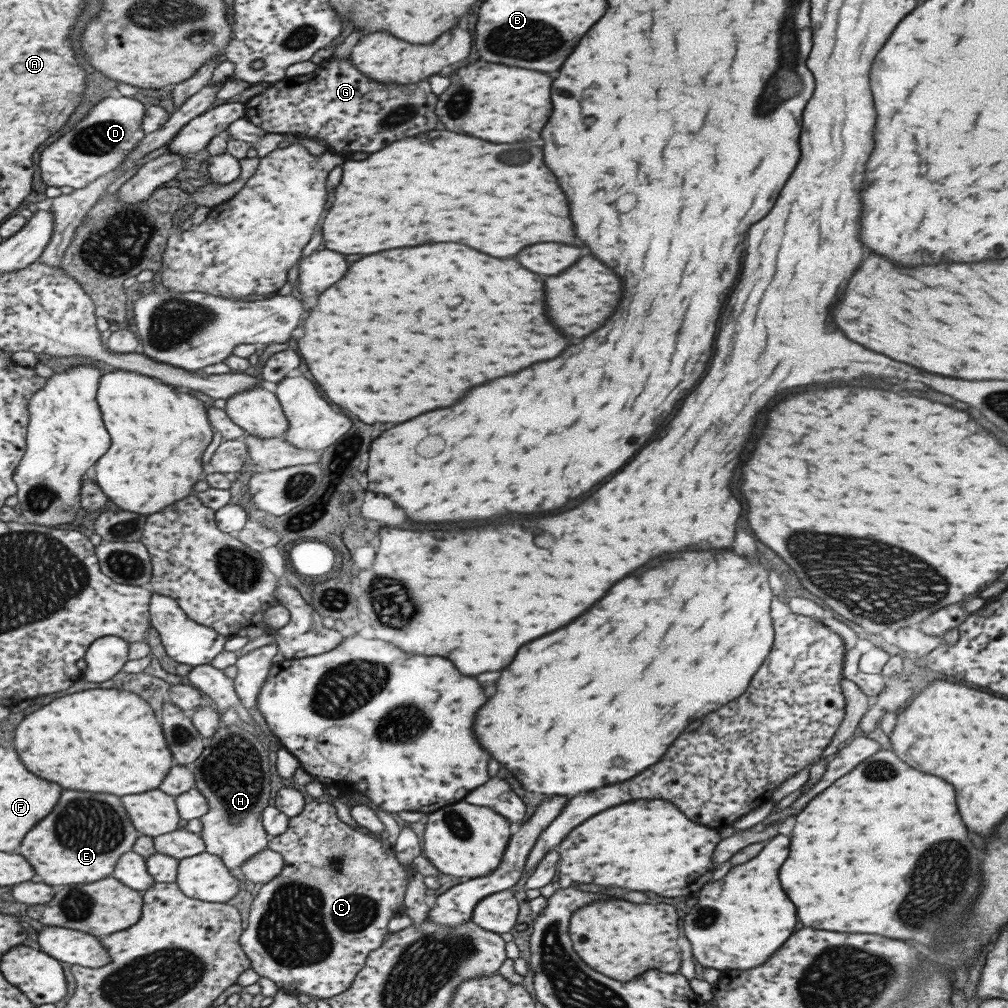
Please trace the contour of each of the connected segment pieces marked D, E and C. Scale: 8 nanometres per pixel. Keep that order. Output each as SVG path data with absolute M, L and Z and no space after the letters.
M125 96L103 98L97 102L87 116L41 151L38 166L43 183L78 189L115 169L144 137L141 130L144 113L141 102Z
M63 790L57 804L45 816L39 824L35 824L29 830L27 836L27 852L25 846L17 848L25 860L29 860L33 872L39 876L41 882L51 884L51 886L63 886L63 884L89 884L95 880L101 880L110 876L117 859L121 854L127 852L132 847L134 840L138 837L138 832L133 828L125 809L121 808L121 802L117 796L111 794L89 794L89 792L69 792Z
M307 799L302 811L297 816L288 817L286 829L281 834L271 838L266 848L281 855L283 866L273 880L261 885L258 893L252 900L248 912L247 928L242 930L240 939L238 940L241 950L250 960L250 968L260 977L267 977L269 980L272 980L279 991L294 995L301 993L323 1000L337 996L337 994L349 988L357 971L361 970L361 967L364 965L369 952L380 947L383 936L388 933L387 923L389 919L396 912L400 912L400 909L403 909L402 900L403 894L405 894L405 886L407 886L414 872L409 865L399 864L395 852L386 853L380 839L370 834L363 834L363 832L359 832L354 827L341 822L337 815L335 815L335 807L329 804L329 802L325 802L324 799Z

